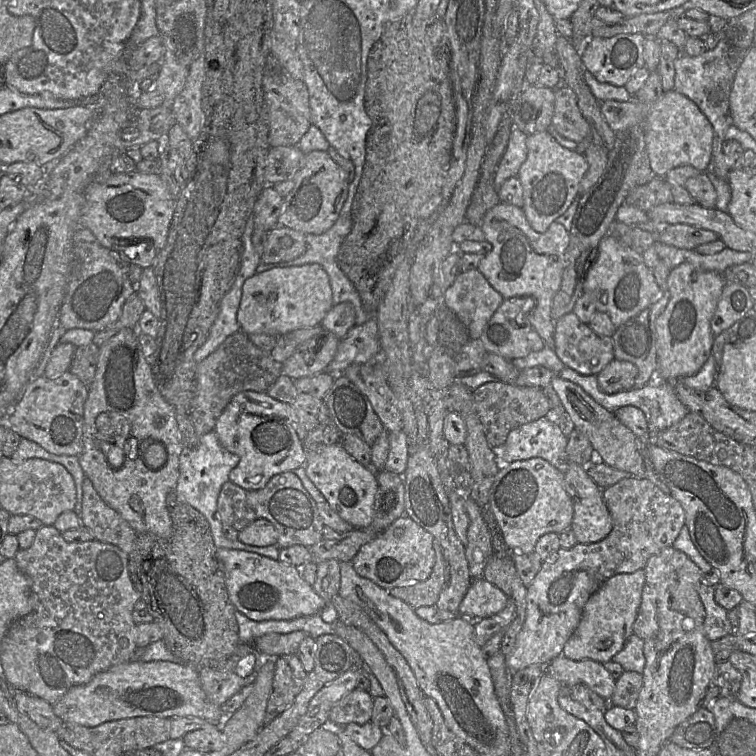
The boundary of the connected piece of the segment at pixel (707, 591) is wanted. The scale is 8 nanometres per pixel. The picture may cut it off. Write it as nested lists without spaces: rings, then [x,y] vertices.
[[[702,581],[697,588],[705,608],[704,633],[710,642],[736,630],[728,619],[728,611],[715,601],[714,590],[715,586],[705,581]]]

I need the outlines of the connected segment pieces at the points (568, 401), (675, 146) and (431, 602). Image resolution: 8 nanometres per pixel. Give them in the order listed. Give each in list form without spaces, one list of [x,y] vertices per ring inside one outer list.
[[[555,375],[550,384],[559,396],[575,428],[588,436],[599,460],[632,475],[644,473],[644,458],[639,451],[637,437],[613,412],[598,404],[582,387],[559,375]]]
[[[675,90],[666,91],[652,105],[643,105],[634,97],[629,101],[599,102],[603,117],[615,132],[646,120],[646,151],[656,176],[664,177],[671,169],[686,165],[706,172],[712,159],[713,127],[698,106],[685,95]]]
[[[434,539],[435,563],[428,579],[410,585],[394,587],[389,593],[413,608],[435,606],[439,594],[445,586],[449,571],[440,544]]]

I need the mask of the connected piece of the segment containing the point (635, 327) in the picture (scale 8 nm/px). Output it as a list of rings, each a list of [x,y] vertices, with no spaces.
[[[660,259],[658,264],[652,269],[652,273],[661,291],[660,299],[656,303],[642,310],[636,316],[630,318],[620,326],[616,327],[613,335],[611,336],[615,358],[618,360],[629,361],[633,363],[638,369],[634,388],[641,388],[648,384],[653,372],[657,368],[655,322],[658,316],[665,310],[669,300],[667,277],[670,273],[670,269],[665,264],[665,262]]]

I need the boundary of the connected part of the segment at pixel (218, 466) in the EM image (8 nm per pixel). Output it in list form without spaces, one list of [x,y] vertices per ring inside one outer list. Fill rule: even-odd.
[[[215,431],[199,437],[198,445],[194,448],[183,447],[179,456],[179,478],[174,493],[178,501],[184,502],[198,510],[208,521],[213,541],[217,549],[244,550],[262,556],[279,560],[280,549],[276,545],[258,547],[250,546],[239,540],[227,539],[222,531],[223,524],[217,518],[217,500],[224,483],[229,480],[229,473],[237,466],[239,457],[226,450],[219,442]]]

